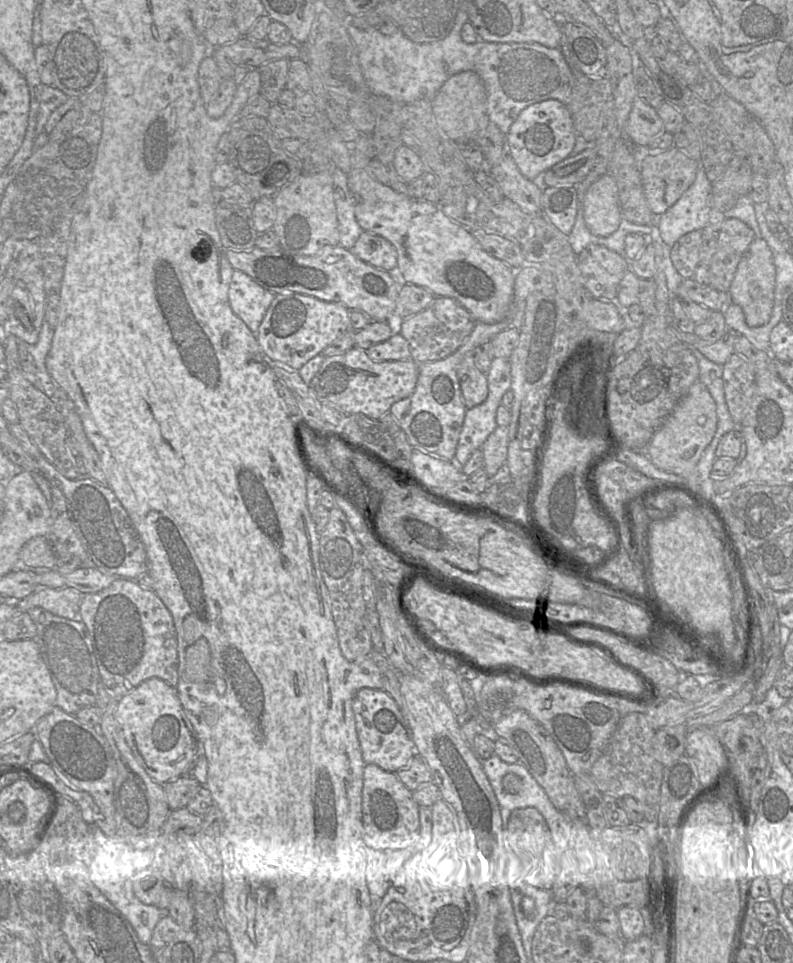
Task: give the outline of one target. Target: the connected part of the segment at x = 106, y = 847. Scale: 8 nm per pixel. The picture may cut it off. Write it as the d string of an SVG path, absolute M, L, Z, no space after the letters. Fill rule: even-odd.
M90 824L94 840L94 854L88 865L88 872L95 887L129 921L139 940L149 946L156 924L166 915L155 905L145 905L133 892L133 878L142 870L151 868L155 859L153 849L136 849L124 839L105 835L95 824Z

